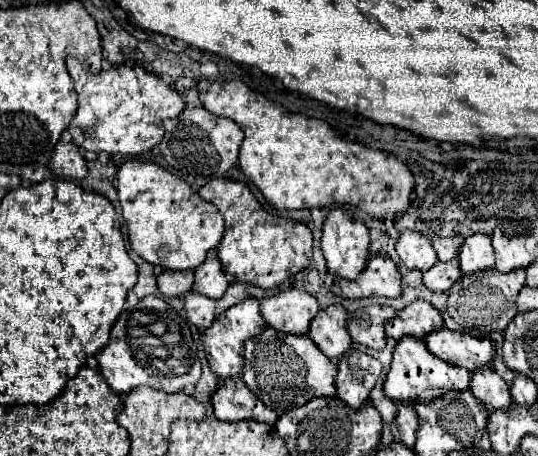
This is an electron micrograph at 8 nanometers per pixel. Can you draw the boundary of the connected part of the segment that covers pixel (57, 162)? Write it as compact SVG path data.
M58 143L50 157L50 169L56 177L64 179L84 179L88 169L86 161L76 143Z

